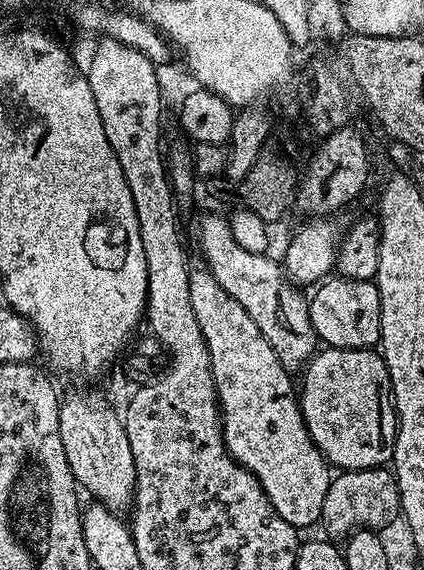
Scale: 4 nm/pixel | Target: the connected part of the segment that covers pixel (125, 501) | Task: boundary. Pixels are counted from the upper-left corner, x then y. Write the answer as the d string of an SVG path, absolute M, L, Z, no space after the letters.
M75 390L72 394L63 394L59 404L59 427L61 444L65 448L65 460L73 472L76 483L92 494L98 505L116 512L127 512L132 509L135 500L135 481L137 468L133 464L133 448L129 436L123 427L120 411L115 411L95 390Z

